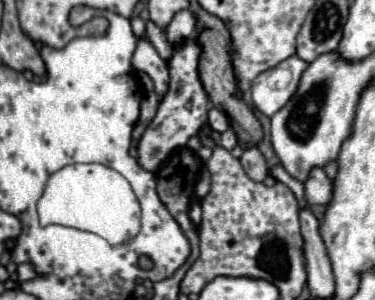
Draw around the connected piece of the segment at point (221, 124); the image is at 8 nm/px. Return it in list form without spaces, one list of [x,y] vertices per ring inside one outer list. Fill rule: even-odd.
[[[214,107],[208,111],[208,123],[210,123],[210,127],[212,127],[214,131],[218,131],[218,133],[224,133],[224,131],[230,127],[226,115],[224,115],[222,111],[214,109]]]

